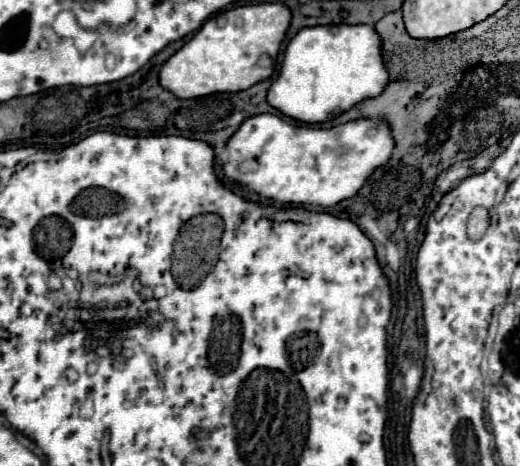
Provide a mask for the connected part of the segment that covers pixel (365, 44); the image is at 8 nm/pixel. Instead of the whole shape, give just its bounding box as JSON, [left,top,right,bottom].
[267,25,389,123]

